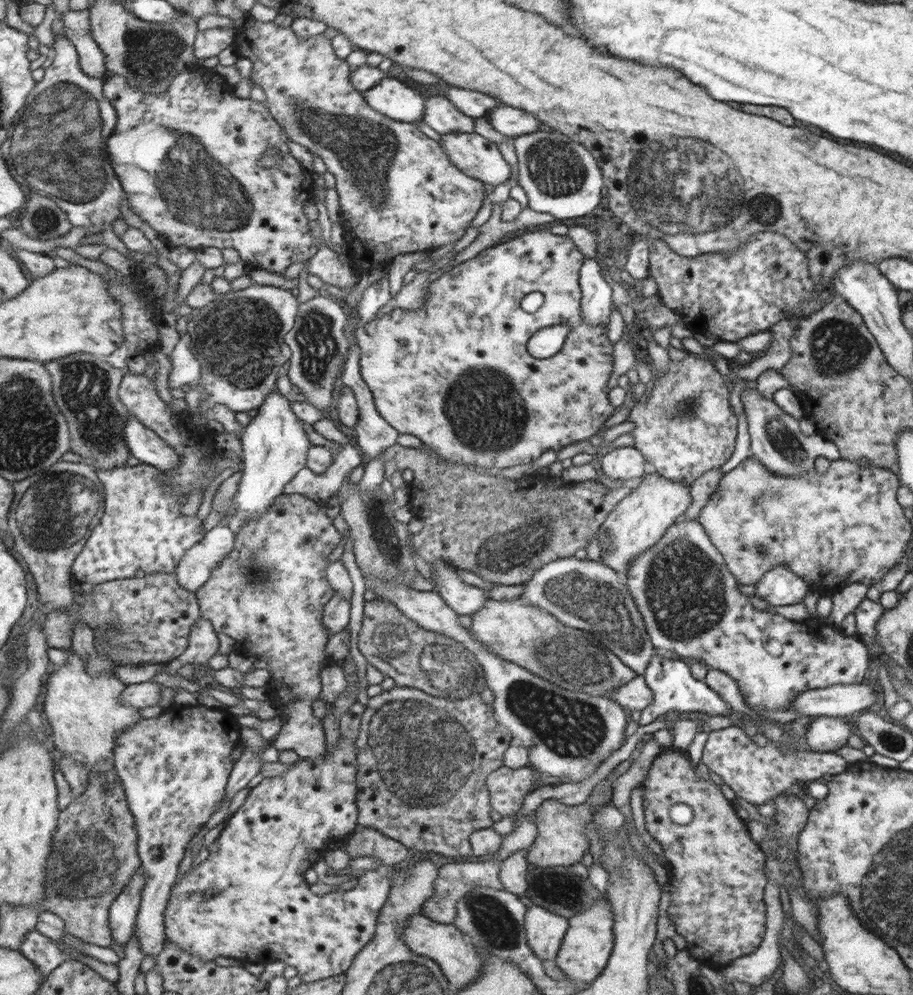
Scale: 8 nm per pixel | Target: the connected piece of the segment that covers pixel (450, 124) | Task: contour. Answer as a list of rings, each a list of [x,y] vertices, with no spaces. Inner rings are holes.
[[[441,95],[424,100],[422,121],[439,134],[474,132],[474,119],[465,116]]]

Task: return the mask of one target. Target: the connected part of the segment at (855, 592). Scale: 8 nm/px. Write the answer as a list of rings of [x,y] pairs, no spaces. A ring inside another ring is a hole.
[[[853,582],[840,589],[839,592],[833,592],[830,596],[832,600],[831,612],[823,622],[839,627],[844,617],[851,613],[856,604],[859,604],[865,598],[867,588],[869,588],[869,585]]]

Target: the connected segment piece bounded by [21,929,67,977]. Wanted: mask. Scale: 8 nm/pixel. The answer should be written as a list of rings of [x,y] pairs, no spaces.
[[[35,929],[26,936],[21,952],[27,952],[27,958],[33,960],[38,970],[47,977],[67,960],[65,954],[53,944],[52,938]]]

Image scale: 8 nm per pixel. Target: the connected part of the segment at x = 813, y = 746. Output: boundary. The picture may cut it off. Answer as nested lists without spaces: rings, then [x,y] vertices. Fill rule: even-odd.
[[[813,717],[805,728],[805,744],[815,753],[834,753],[847,743],[853,729],[841,717]]]

